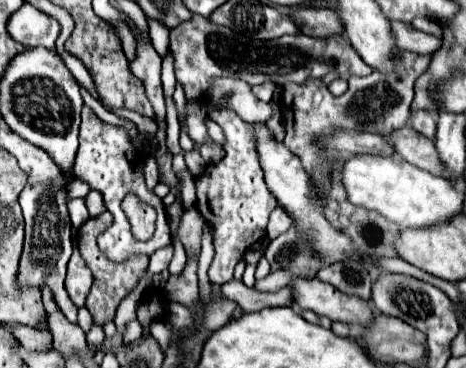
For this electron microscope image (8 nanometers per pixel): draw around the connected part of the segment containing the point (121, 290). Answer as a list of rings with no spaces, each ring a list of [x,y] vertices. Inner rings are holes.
[[[106,211],[102,213],[100,217],[89,218],[80,229],[78,229],[78,249],[86,261],[86,265],[92,269],[92,275],[94,275],[94,285],[90,289],[90,295],[86,299],[86,307],[88,311],[92,313],[96,325],[104,325],[106,321],[114,319],[116,315],[116,309],[118,309],[118,303],[138,285],[138,281],[144,277],[146,273],[146,267],[148,267],[148,257],[130,257],[126,263],[112,263],[96,245],[96,237],[103,233],[112,225],[112,215]]]

